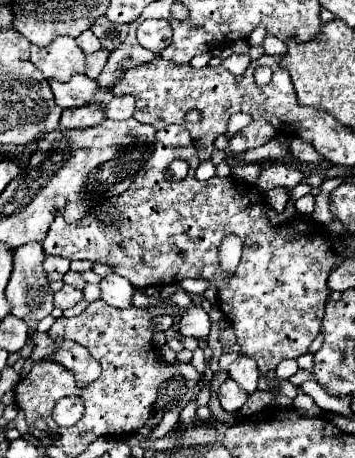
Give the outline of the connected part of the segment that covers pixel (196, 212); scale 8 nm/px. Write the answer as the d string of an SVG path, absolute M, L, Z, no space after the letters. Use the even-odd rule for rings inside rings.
M169 125L157 131L155 151L147 165L139 171L135 183L117 199L109 199L93 207L93 211L75 225L65 223L63 215L57 213L45 241L41 243L43 251L47 255L59 255L67 259L89 259L107 263L115 269L117 275L127 277L137 289L149 285L177 283L185 277L209 281L211 287L217 287L219 306L225 317L231 321L231 327L237 335L237 345L245 355L255 359L259 371L267 375L275 371L275 367L283 359L297 359L299 355L305 355L321 329L321 319L329 297L327 277L337 261L331 237L323 231L325 227L317 227L313 219L291 219L291 223L287 225L283 223L273 227L267 221L269 203L263 199L263 193L255 185L231 177L211 177L209 181L197 181L195 169L197 151L189 131L181 125ZM173 159L187 159L191 163L189 175L183 181L165 179L167 163L171 163ZM229 233L235 233L243 239L243 257L233 275L221 269L217 257L221 239Z

